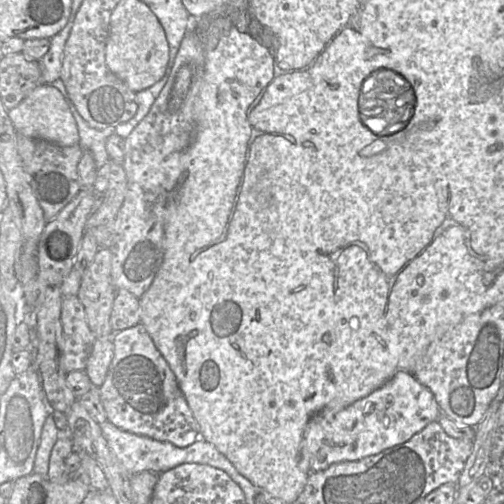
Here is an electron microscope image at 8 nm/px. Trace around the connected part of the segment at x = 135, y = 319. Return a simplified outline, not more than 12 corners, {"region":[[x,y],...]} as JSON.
{"region":[[117,290],[110,315],[113,333],[140,323],[140,302]]}

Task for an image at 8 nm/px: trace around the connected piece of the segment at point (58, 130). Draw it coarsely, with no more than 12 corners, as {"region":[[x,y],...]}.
{"region":[[38,85],[8,116],[17,133],[79,143],[63,95]]}

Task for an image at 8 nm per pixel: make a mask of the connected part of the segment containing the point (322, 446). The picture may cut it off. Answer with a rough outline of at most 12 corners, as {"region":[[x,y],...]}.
{"region":[[409,371],[314,414],[301,468],[408,441],[442,414]]}

